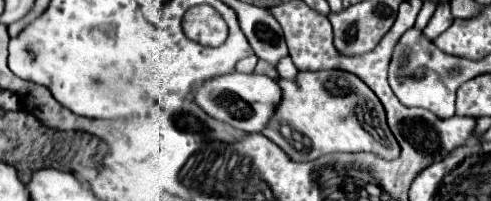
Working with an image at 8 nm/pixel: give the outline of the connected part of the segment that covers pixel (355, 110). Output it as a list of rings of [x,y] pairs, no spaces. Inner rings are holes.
[[[341,69],[299,71],[295,79],[277,79],[277,83],[283,97],[261,133],[289,153],[293,161],[313,161],[333,151],[371,151],[385,159],[397,157],[399,149],[387,127],[385,109],[357,75]]]

